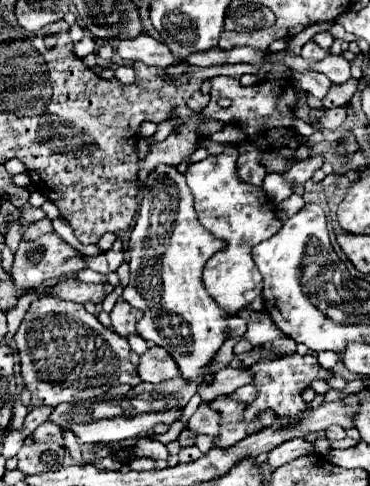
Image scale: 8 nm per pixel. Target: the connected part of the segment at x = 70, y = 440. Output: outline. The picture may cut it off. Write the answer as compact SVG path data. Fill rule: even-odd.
M64 429L62 431L62 437L64 437L64 445L66 445L66 449L68 449L72 457L80 461L82 459L80 439L76 435L72 435L70 429Z

